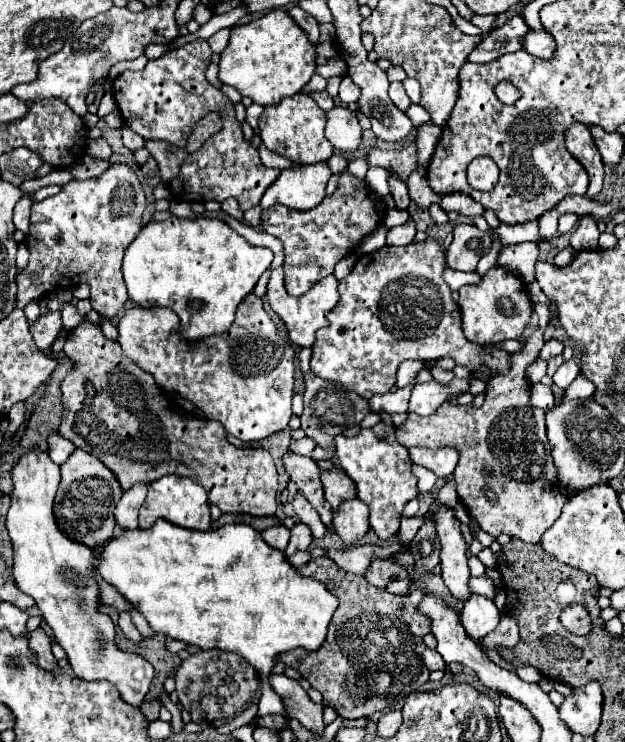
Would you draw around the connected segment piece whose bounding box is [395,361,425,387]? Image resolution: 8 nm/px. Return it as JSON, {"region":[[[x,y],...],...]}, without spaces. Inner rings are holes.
{"region":[[[407,361],[407,363],[403,363],[401,367],[399,367],[399,371],[397,371],[397,387],[405,387],[407,383],[411,383],[413,379],[415,379],[415,375],[423,369],[425,365],[421,363],[421,361]]]}

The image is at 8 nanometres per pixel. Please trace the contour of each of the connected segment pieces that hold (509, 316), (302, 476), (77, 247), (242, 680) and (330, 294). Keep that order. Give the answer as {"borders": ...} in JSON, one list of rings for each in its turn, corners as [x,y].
{"borders":[[[[491,267],[477,285],[463,285],[459,289],[459,307],[463,315],[463,333],[469,341],[487,345],[505,339],[519,339],[533,311],[525,285],[517,275],[501,267]]],[[[287,453],[283,461],[285,461],[285,469],[287,469],[291,481],[297,485],[299,491],[303,491],[303,495],[307,495],[307,501],[321,515],[323,525],[329,531],[333,531],[333,509],[327,503],[327,499],[323,497],[323,485],[319,479],[317,463],[311,457],[303,457],[303,455],[295,455],[295,453]]],[[[111,165],[103,175],[99,175],[97,179],[89,179],[89,181],[71,181],[67,185],[63,185],[61,193],[52,197],[47,197],[39,203],[33,203],[31,205],[31,225],[29,225],[29,233],[25,237],[25,247],[29,249],[29,263],[27,267],[17,275],[17,285],[19,285],[19,291],[17,291],[17,307],[19,309],[25,309],[27,303],[31,301],[39,301],[45,293],[51,293],[55,287],[73,287],[73,285],[79,285],[79,283],[87,283],[91,287],[91,295],[89,295],[89,301],[93,305],[93,309],[105,317],[105,319],[111,319],[117,315],[117,311],[125,305],[127,301],[127,289],[125,289],[125,283],[123,283],[123,275],[121,275],[121,261],[123,261],[123,253],[125,249],[133,243],[133,239],[139,235],[143,223],[141,223],[141,217],[143,217],[143,211],[145,211],[145,195],[143,195],[143,189],[141,189],[141,183],[137,179],[137,175],[133,173],[133,169],[129,169],[127,165]]],[[[197,651],[189,655],[175,673],[177,681],[177,695],[183,709],[191,715],[191,721],[213,723],[217,719],[235,717],[239,711],[245,709],[247,703],[253,701],[259,689],[259,675],[251,663],[247,663],[235,651]]],[[[273,269],[273,275],[271,275],[271,281],[267,285],[267,297],[269,297],[269,303],[271,303],[271,309],[285,321],[287,325],[287,331],[289,331],[289,337],[295,345],[299,347],[311,347],[315,343],[315,333],[317,329],[325,327],[329,321],[327,321],[327,313],[335,307],[335,303],[339,301],[339,293],[337,293],[337,279],[333,275],[321,279],[311,291],[307,291],[305,295],[301,297],[293,297],[285,291],[285,283],[283,283],[283,269]]]]}

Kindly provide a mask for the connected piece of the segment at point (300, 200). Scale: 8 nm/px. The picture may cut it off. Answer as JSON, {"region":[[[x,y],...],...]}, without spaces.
{"region":[[[327,161],[315,165],[299,165],[297,169],[283,169],[281,175],[271,183],[261,199],[261,207],[269,209],[271,205],[287,205],[289,209],[307,211],[319,205],[325,199],[325,187],[331,177]]]}

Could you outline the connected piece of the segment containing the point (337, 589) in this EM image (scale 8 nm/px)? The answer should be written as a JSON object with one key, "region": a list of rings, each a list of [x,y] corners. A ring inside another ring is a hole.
{"region":[[[329,557],[311,559],[305,567],[299,567],[299,573],[323,581],[337,595],[339,607],[319,651],[295,649],[283,653],[279,659],[287,667],[297,669],[313,689],[321,691],[323,705],[333,707],[343,719],[361,719],[373,713],[401,709],[405,697],[429,681],[429,671],[421,659],[421,653],[427,649],[423,637],[429,633],[429,621],[417,611],[425,589],[413,583],[411,595],[391,595],[369,585],[363,575],[339,569]]]}

